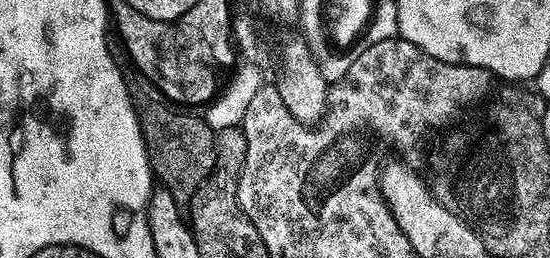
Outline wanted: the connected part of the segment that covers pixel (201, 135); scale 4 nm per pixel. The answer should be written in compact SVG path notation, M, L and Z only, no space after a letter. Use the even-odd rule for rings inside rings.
M119 36L108 38L108 50L119 69L124 70L124 81L128 85L128 94L136 109L136 118L140 120L140 134L148 149L148 162L152 164L155 180L166 191L170 191L176 204L184 207L191 201L198 187L210 175L216 162L216 133L202 118L199 112L189 111L176 101L171 101L165 93L153 85L152 80L142 75L140 70L129 67L128 53Z

